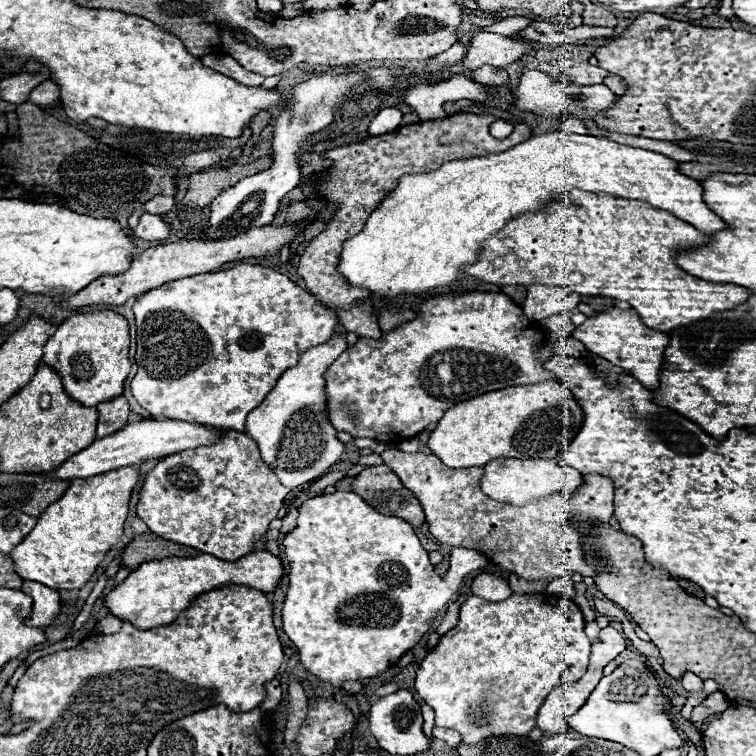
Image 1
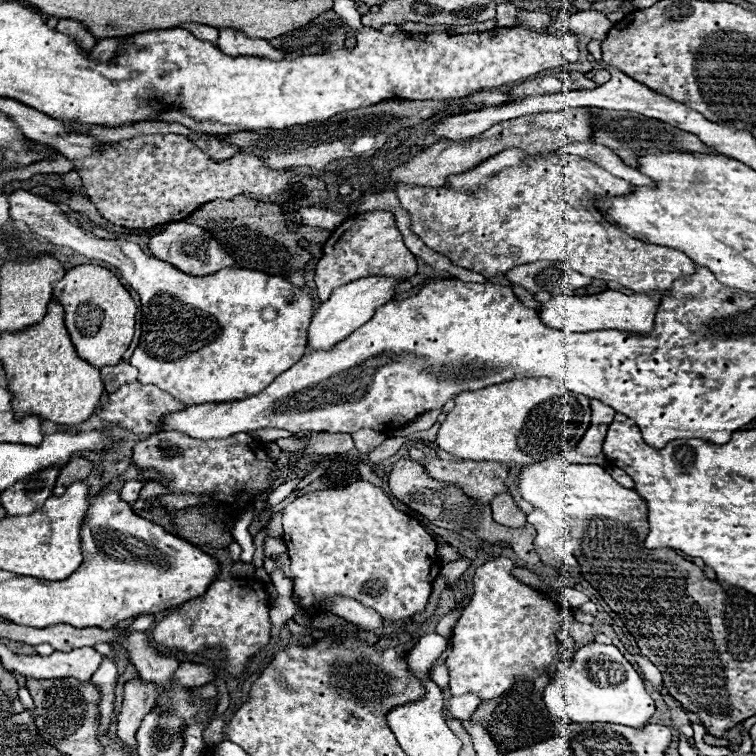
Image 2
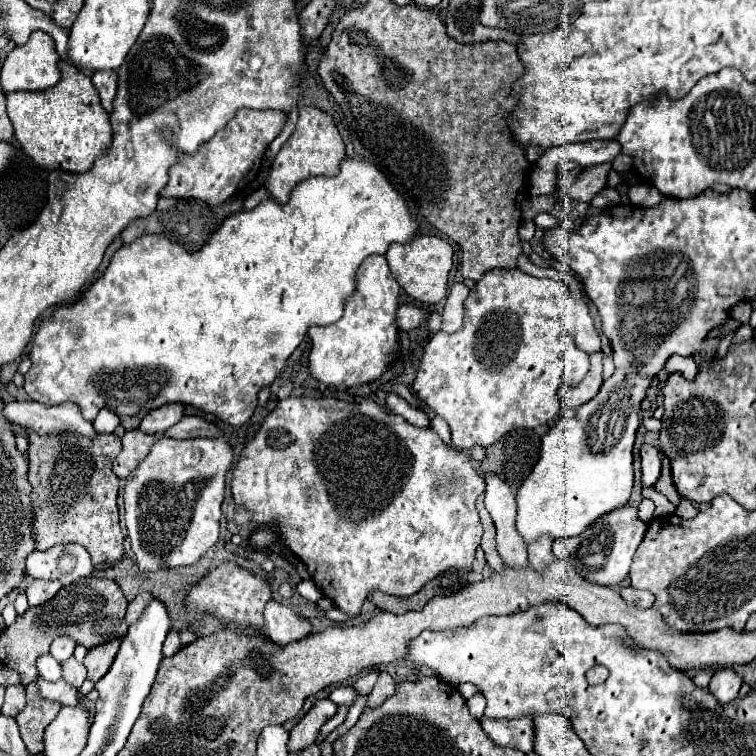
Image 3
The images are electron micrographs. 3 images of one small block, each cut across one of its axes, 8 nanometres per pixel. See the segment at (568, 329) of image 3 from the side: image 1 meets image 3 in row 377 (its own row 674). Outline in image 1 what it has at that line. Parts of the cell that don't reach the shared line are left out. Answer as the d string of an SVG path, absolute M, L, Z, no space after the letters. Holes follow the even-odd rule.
M512 594L508 600L502 600L502 602L488 602L480 596L470 596L460 608L458 626L442 636L440 644L422 660L420 668L416 670L416 692L428 706L436 710L436 726L458 730L464 744L478 744L480 740L486 740L490 736L528 736L530 730L536 726L536 714L542 702L546 700L546 696L560 684L578 682L578 678L586 674L588 658L590 658L590 642L584 634L584 618L580 608L572 600L556 596L556 594L552 596L550 594Z

